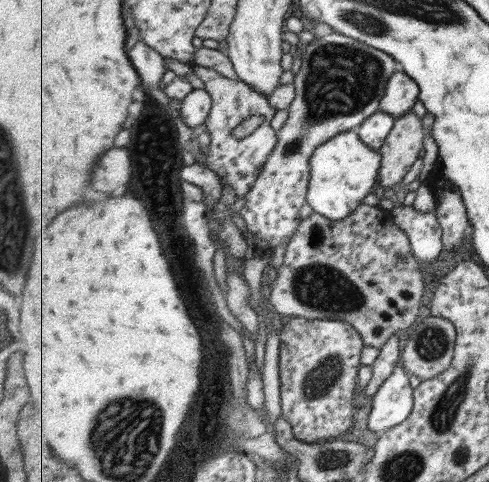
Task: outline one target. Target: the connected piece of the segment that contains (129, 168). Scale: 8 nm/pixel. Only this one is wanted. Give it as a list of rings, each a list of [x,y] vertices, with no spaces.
[[[124,146],[123,148],[113,148],[109,154],[103,154],[99,158],[99,162],[103,160],[103,164],[99,164],[99,172],[97,168],[93,170],[91,176],[91,188],[105,192],[107,196],[111,196],[117,188],[126,186],[129,188],[131,174],[133,174],[133,164],[131,164],[131,153]]]

